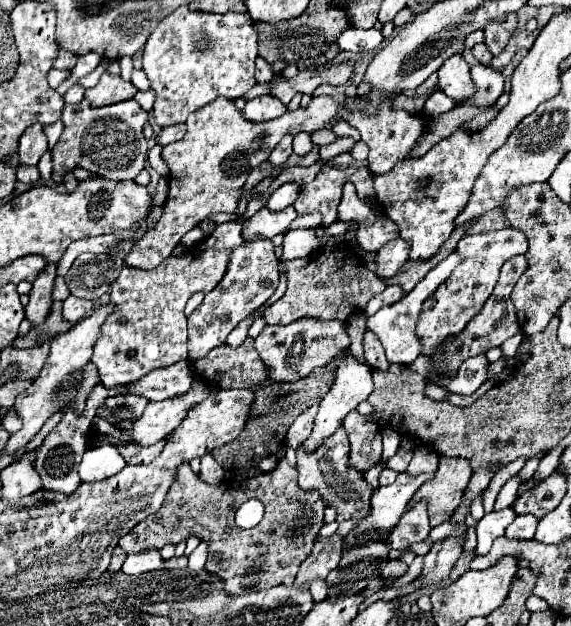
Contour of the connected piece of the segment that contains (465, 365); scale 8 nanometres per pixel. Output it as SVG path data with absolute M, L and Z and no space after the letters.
M485 355L469 357L461 363L459 375L455 379L449 379L443 383L445 389L461 395L471 395L475 393L489 377L489 361Z

